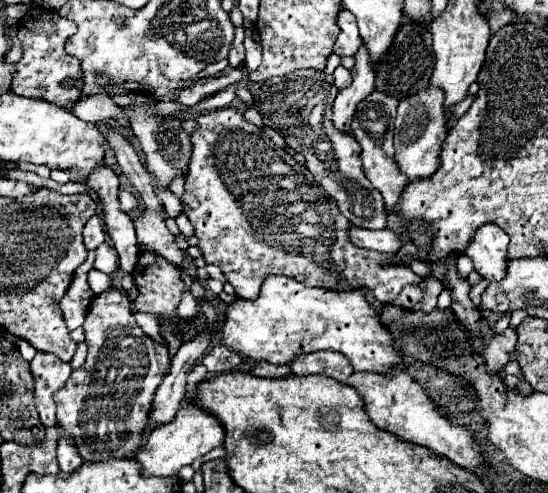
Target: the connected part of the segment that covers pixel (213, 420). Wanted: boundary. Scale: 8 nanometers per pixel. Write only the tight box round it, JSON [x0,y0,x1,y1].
[136,402,224,476]

